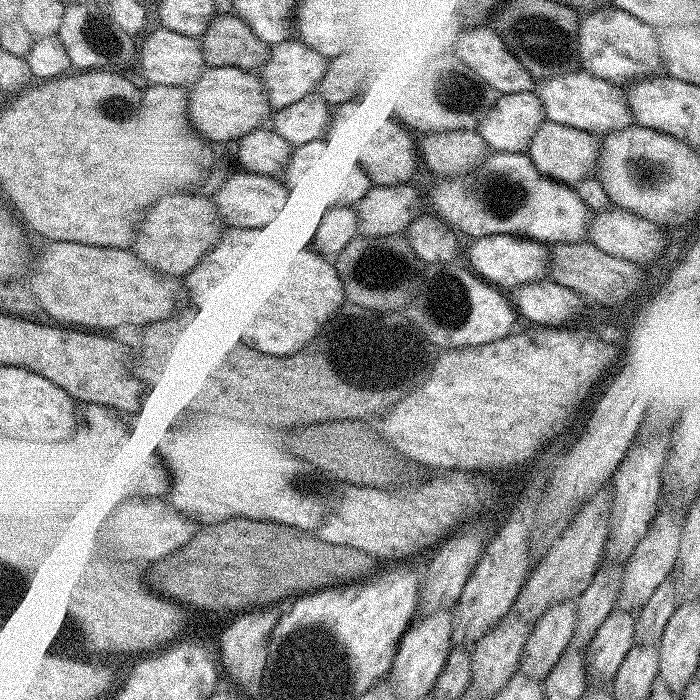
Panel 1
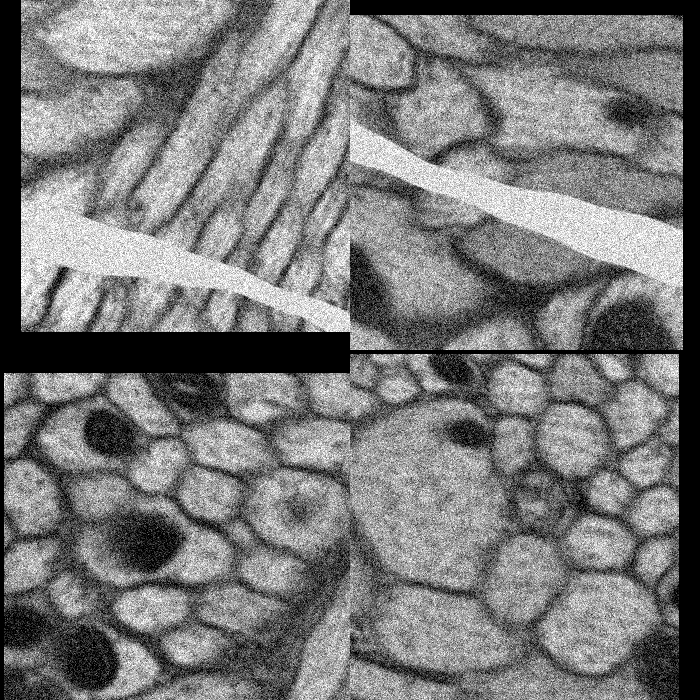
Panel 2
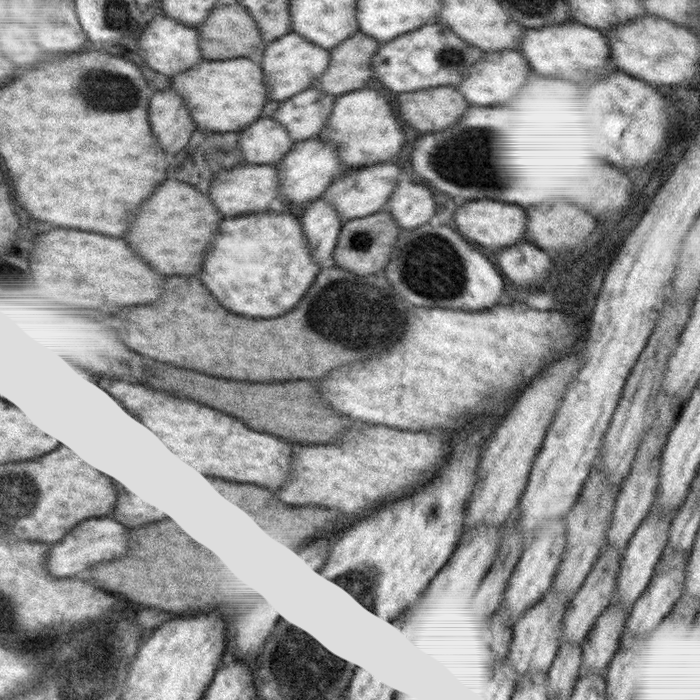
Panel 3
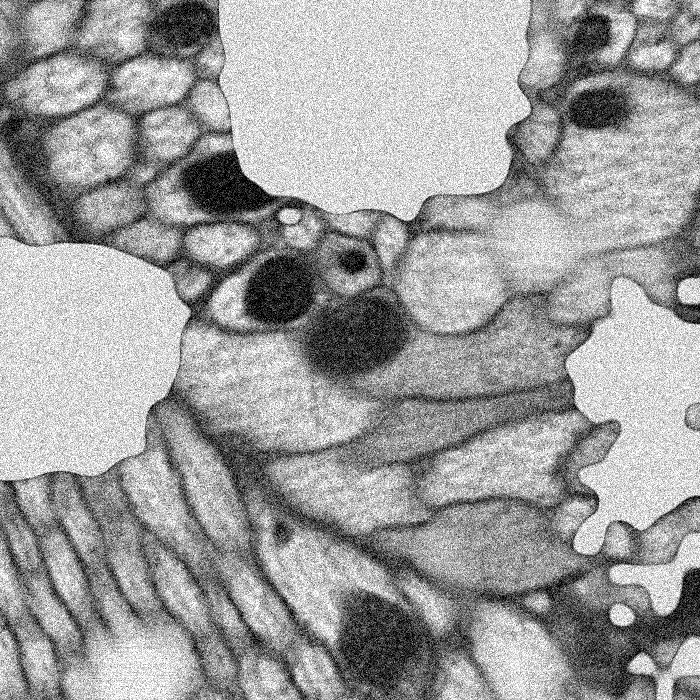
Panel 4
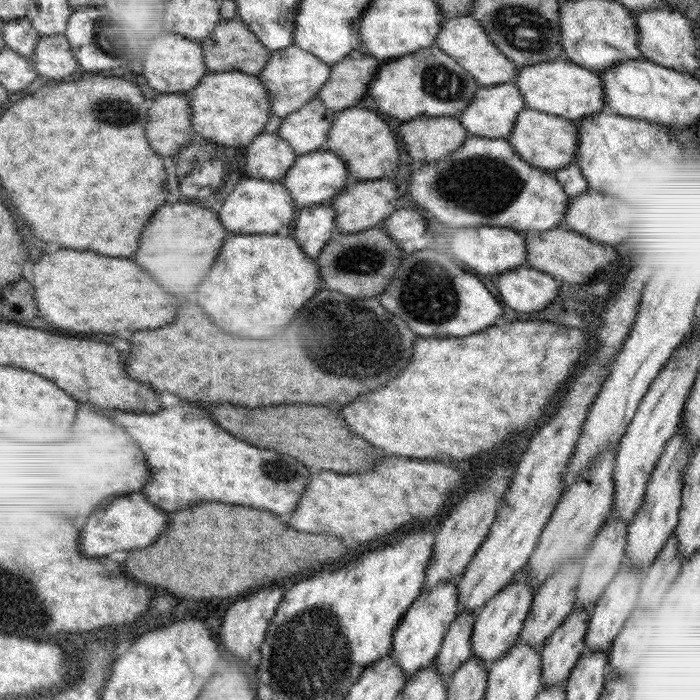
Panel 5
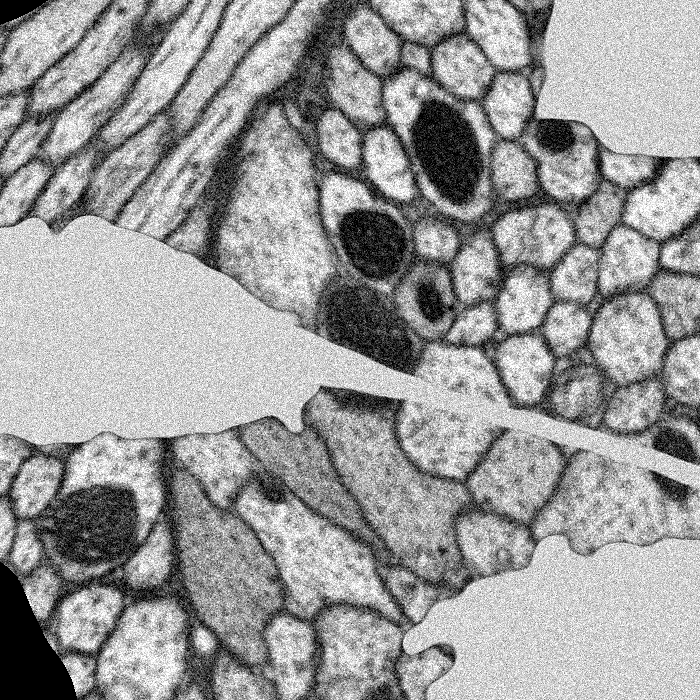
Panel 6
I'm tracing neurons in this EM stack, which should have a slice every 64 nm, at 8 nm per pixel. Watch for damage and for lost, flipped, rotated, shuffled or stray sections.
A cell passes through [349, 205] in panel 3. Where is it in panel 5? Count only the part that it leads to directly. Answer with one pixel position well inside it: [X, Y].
[366, 204]

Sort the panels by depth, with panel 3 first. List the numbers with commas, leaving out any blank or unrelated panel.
3, 4, 6, 5, 2, 1

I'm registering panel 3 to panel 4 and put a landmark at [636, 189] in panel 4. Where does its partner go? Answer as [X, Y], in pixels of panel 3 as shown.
[76, 172]

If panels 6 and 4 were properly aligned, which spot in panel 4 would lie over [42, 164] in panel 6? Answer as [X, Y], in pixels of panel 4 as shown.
[57, 552]

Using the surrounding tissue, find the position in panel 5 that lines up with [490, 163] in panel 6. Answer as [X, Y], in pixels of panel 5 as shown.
[444, 150]

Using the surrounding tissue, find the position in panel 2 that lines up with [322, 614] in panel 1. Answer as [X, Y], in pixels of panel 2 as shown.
[636, 295]

